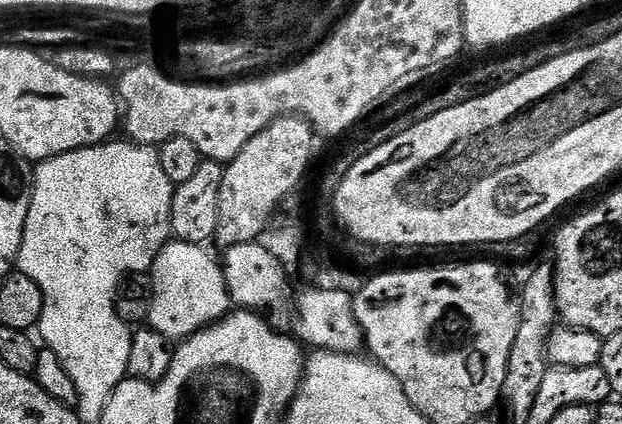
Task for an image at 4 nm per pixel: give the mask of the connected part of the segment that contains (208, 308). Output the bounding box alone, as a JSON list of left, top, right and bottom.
[149,239,229,343]

